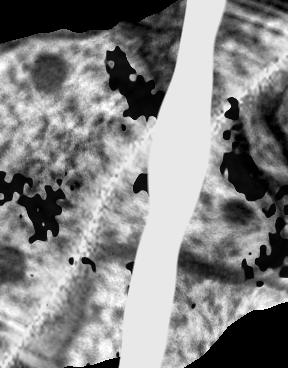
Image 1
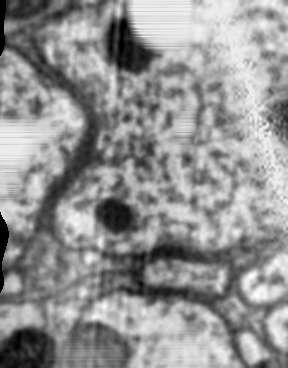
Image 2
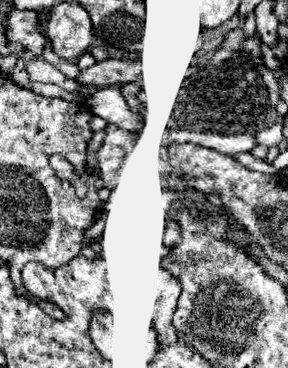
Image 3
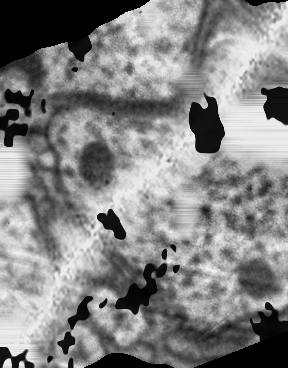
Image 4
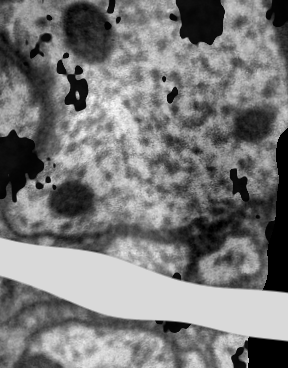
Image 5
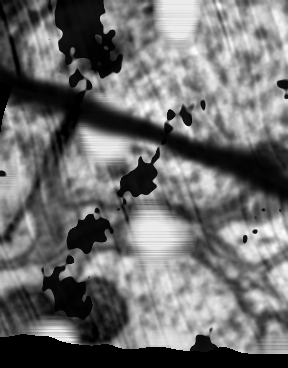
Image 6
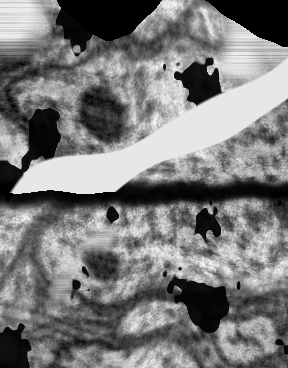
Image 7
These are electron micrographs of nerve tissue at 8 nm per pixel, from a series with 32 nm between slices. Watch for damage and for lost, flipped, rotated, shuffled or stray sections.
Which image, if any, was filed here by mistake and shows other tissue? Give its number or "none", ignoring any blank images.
3

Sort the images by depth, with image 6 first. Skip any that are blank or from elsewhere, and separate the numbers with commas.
6, 1, 7, 2, 4, 5

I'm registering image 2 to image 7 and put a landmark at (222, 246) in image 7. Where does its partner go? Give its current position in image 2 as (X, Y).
(241, 190)

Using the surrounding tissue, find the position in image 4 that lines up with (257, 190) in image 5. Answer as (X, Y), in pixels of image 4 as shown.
(195, 311)

